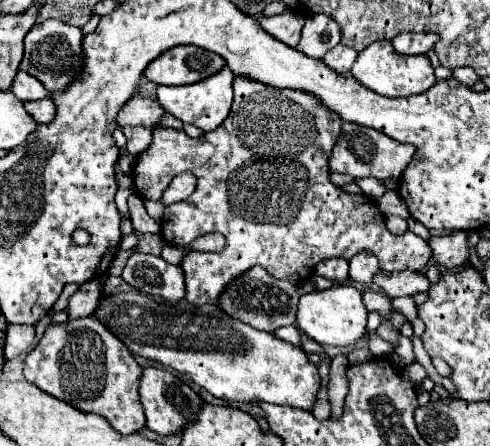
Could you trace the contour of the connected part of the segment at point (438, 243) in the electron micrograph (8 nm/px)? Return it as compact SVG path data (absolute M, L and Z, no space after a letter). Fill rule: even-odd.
M453 231L451 235L433 237L429 241L433 249L433 257L439 265L445 265L447 269L461 267L469 261L469 247L467 247L469 233L465 231Z

